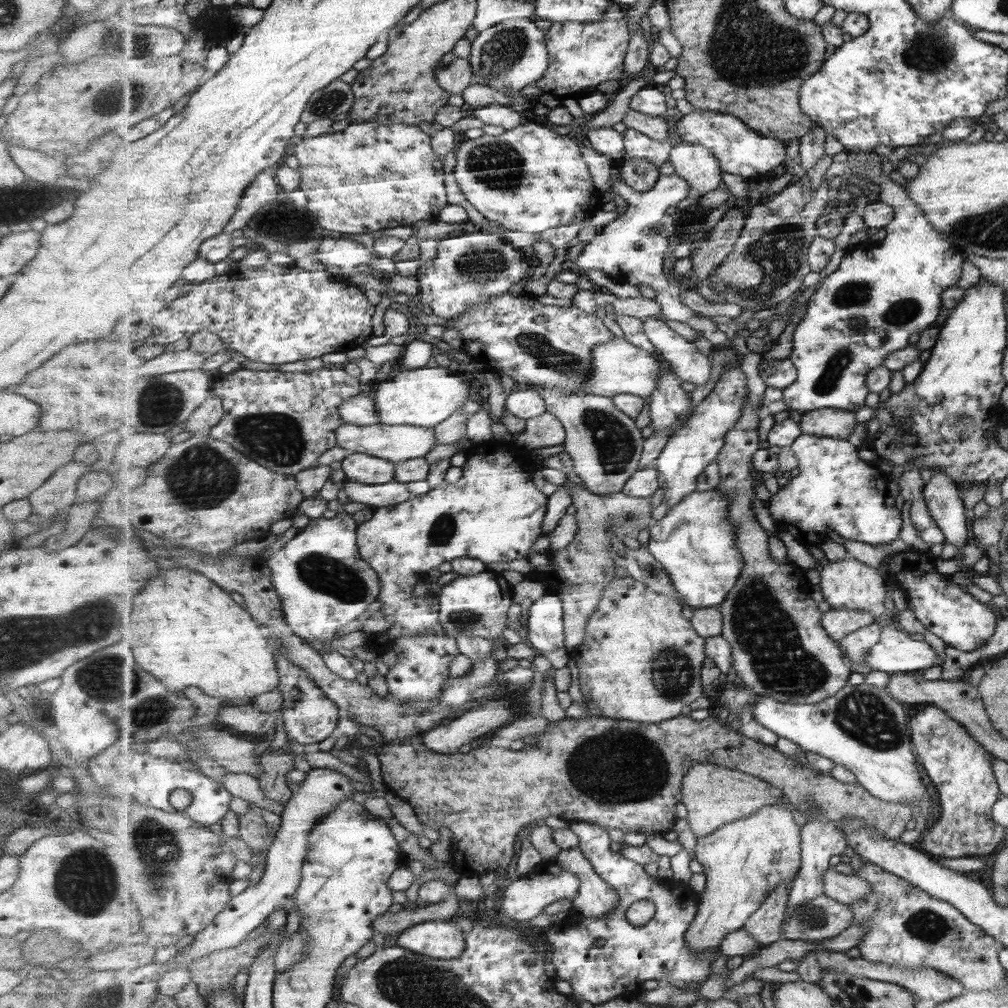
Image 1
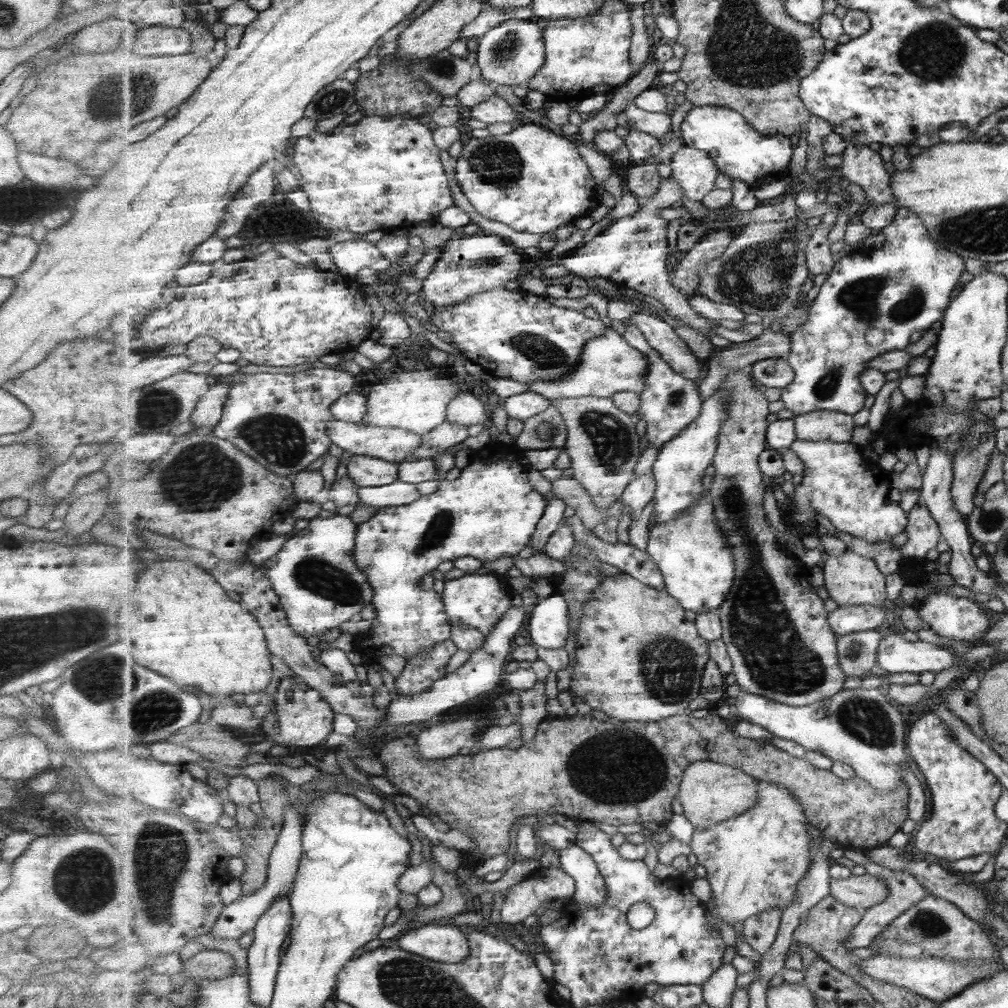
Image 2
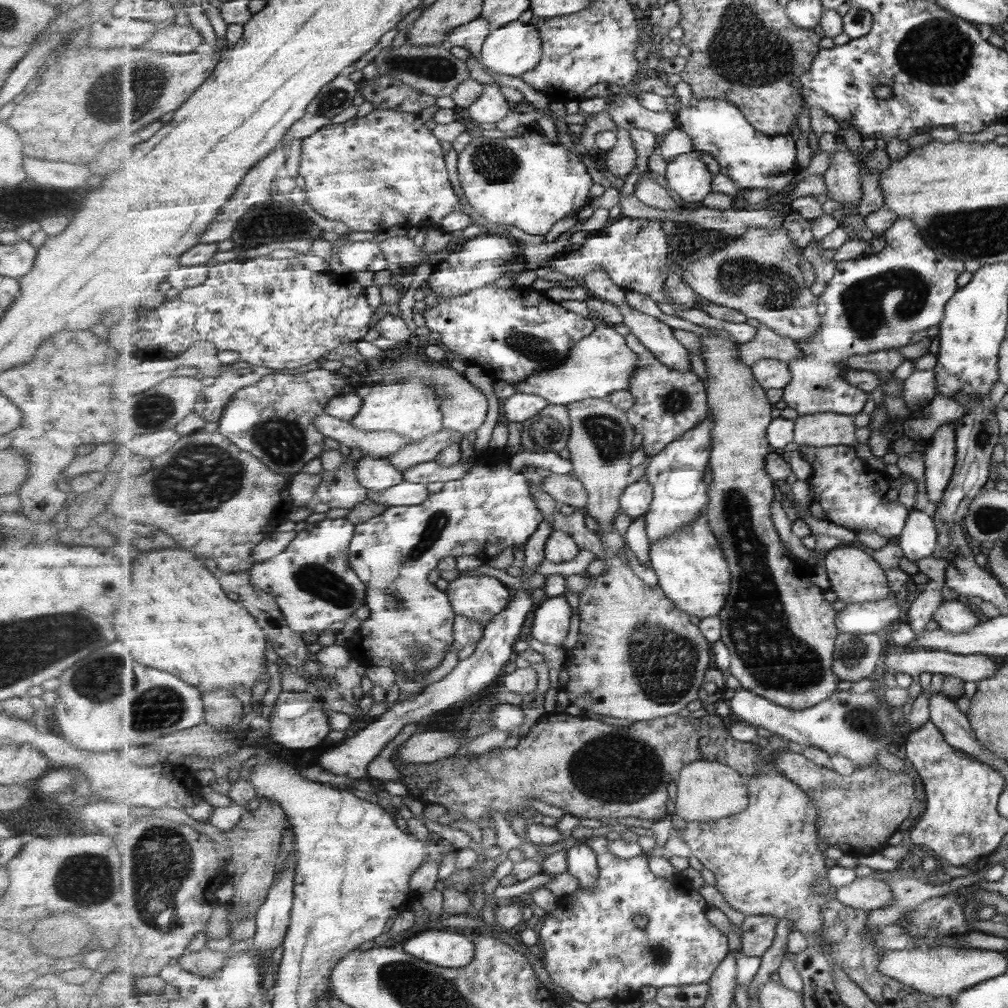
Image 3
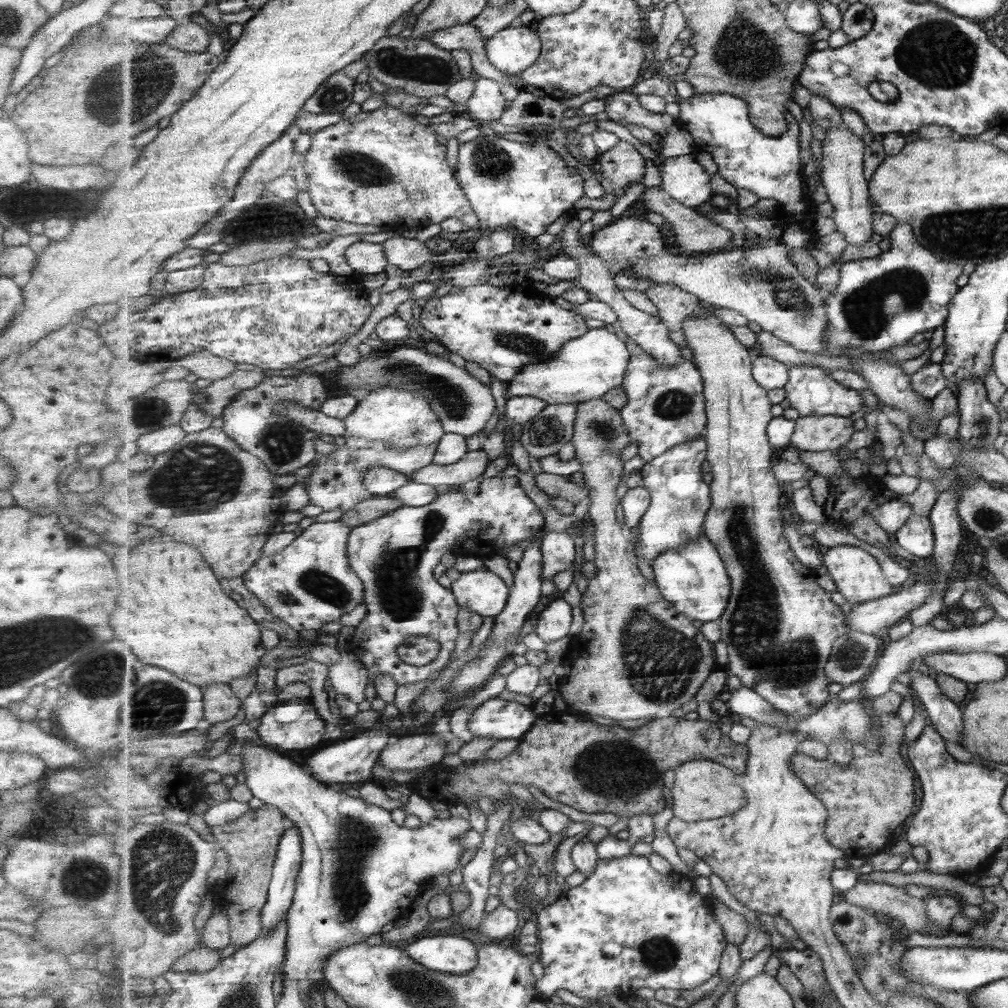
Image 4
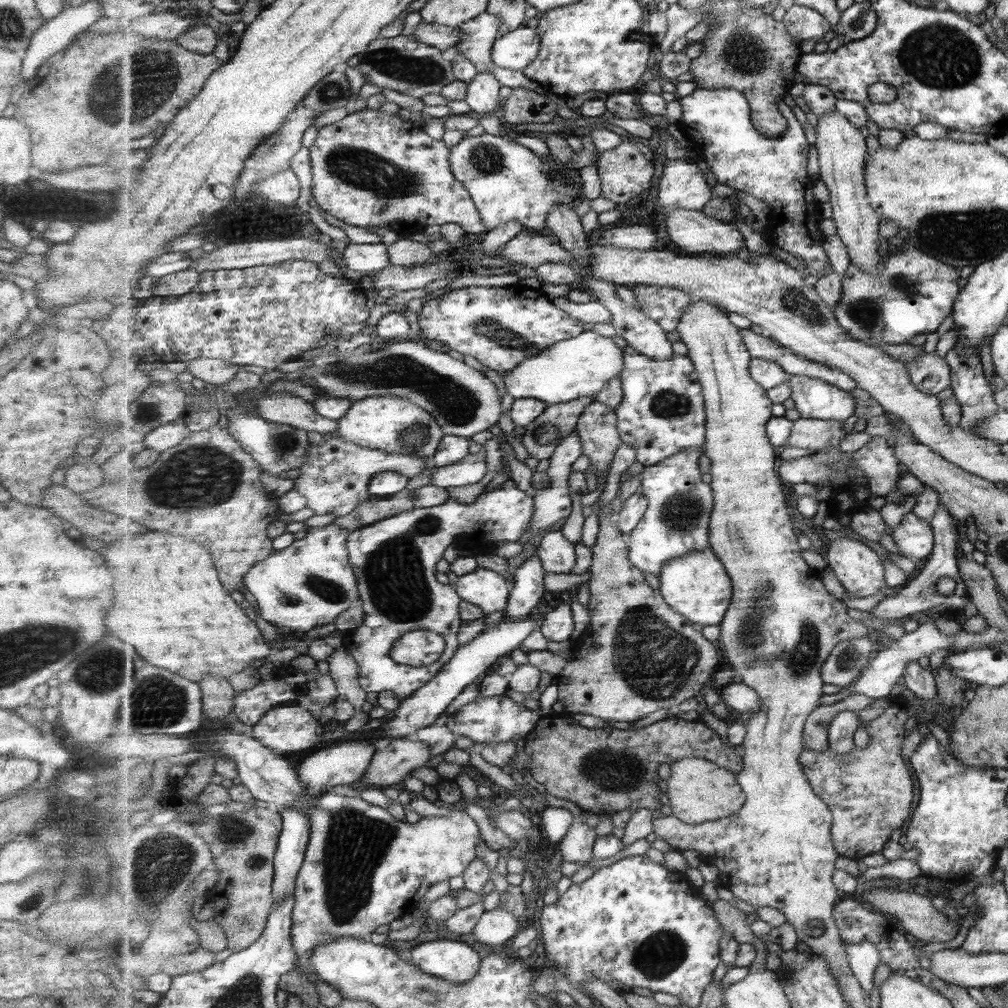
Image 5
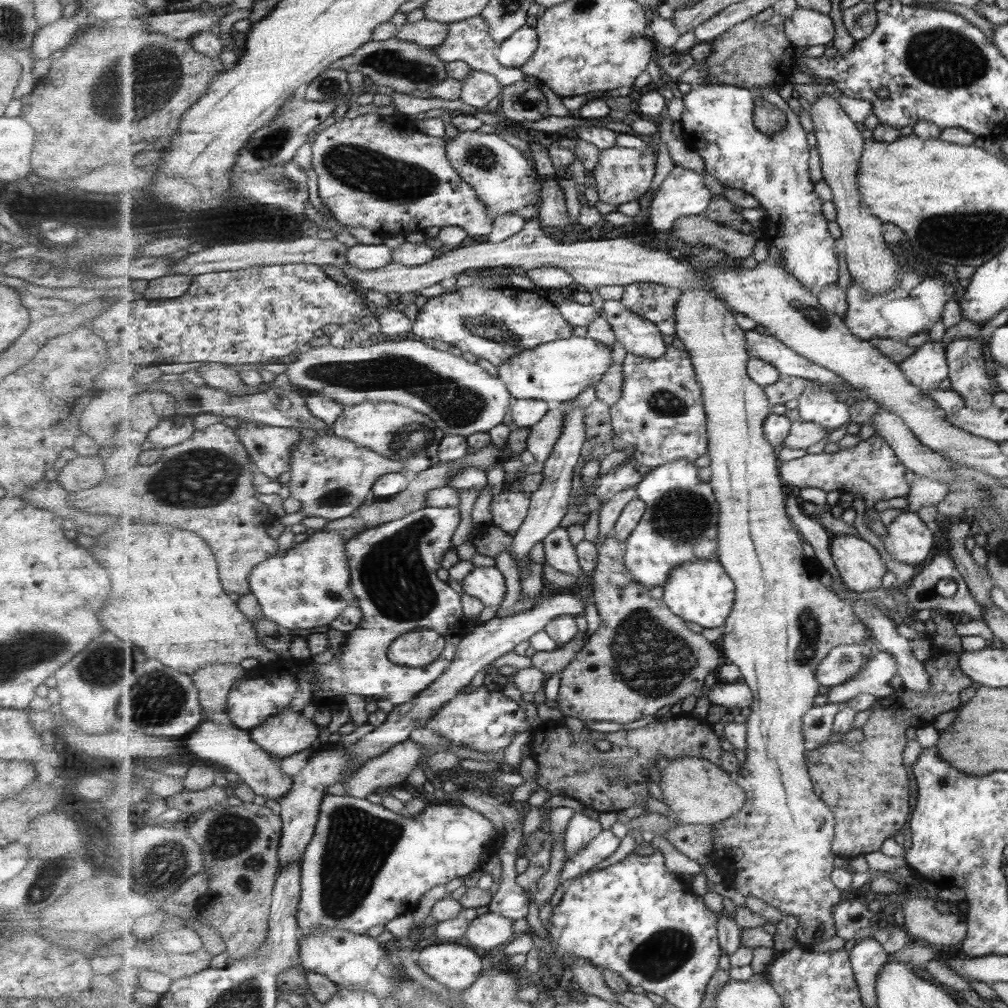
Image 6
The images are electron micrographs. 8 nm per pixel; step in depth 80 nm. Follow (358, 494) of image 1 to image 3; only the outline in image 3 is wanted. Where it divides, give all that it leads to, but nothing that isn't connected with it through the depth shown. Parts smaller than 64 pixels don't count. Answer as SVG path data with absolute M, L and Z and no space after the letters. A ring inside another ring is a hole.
M403 481L397 486L374 491L368 490L368 499L379 504L390 506L417 506L429 498L430 492L426 484Z

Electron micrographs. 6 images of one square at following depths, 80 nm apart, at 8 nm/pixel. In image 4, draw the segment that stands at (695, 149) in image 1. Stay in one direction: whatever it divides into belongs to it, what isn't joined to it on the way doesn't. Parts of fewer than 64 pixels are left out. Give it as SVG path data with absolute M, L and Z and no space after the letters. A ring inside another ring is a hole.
M695 153L665 159L661 176L665 192L681 204L696 208L715 196L711 190L711 176L697 162Z

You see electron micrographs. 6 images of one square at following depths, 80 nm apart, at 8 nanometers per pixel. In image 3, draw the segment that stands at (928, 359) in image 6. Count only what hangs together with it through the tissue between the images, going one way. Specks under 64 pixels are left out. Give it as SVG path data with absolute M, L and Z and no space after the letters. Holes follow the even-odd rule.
M934 369L915 370L904 380L903 399L914 412L929 406L939 394Z

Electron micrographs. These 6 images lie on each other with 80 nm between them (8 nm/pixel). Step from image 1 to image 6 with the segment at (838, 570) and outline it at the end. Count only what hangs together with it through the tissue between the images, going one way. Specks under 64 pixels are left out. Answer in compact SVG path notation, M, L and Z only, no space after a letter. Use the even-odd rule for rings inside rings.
M839 535L831 542L831 552L834 556L836 567L842 576L842 582L855 592L867 592L867 590L877 590L884 586L883 577L889 571L881 554L863 538L858 535Z

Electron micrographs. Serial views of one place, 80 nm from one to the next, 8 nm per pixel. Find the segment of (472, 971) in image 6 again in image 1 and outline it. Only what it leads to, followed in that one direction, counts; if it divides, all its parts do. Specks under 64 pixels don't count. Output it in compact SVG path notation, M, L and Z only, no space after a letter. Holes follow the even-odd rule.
M455 921L417 924L400 934L398 945L439 960L459 958L467 950L466 936Z

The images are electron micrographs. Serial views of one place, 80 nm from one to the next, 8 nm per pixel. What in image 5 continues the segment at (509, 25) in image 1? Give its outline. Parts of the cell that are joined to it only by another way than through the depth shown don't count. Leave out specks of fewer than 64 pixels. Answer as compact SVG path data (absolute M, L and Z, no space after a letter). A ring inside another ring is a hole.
M535 23L527 25L497 37L493 62L503 69L525 71L538 58L541 46Z

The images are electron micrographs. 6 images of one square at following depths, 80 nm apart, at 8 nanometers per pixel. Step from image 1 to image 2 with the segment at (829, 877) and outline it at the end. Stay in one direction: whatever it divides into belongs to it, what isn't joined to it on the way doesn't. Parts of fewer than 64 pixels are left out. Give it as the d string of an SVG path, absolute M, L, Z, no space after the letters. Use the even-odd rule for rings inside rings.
M868 872L859 876L851 875L851 878L843 880L832 878L831 889L830 896L838 902L863 912L885 902L890 895L887 884Z

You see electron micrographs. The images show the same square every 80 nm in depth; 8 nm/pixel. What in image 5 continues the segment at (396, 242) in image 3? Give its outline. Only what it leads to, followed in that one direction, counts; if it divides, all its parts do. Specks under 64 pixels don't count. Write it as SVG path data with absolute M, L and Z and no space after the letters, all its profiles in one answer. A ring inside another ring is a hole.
M401 234L394 243L388 245L388 255L392 265L415 268L431 262L433 251L430 246L427 246L427 242L416 242L409 239L408 234Z

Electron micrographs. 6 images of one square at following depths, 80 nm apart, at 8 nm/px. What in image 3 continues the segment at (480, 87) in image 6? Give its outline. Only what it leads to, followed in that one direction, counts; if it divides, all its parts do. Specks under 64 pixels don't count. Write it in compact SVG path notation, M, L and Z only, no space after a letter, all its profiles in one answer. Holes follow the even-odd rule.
M485 85L484 93L467 108L470 117L479 122L501 122L513 109L498 86Z

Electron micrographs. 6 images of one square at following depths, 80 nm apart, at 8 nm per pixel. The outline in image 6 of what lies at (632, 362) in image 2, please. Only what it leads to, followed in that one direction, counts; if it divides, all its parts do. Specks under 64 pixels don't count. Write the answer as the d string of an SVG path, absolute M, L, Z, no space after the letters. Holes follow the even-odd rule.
M587 335L548 342L524 350L511 360L497 366L498 376L506 382L514 399L538 399L545 402L571 402L589 386L597 383L613 366L613 348Z

